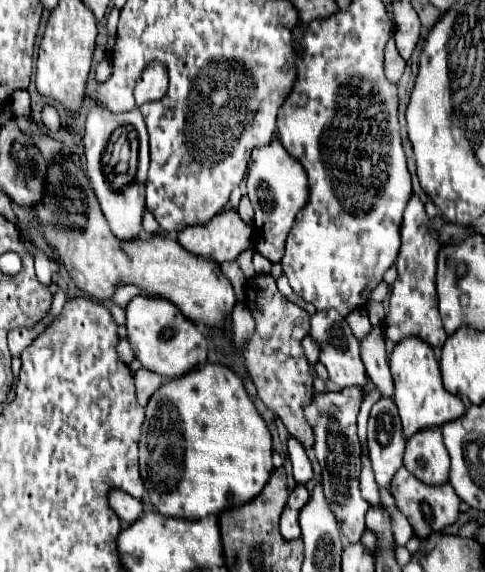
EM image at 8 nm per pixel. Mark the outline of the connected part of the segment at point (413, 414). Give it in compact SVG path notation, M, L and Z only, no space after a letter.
M401 340L395 344L395 350L391 352L391 374L395 382L395 394L393 400L399 408L399 416L403 422L403 432L409 438L417 430L441 426L447 420L455 420L465 414L465 406L459 396L447 392L441 382L439 362L435 358L435 352L429 344L423 344L423 340Z

